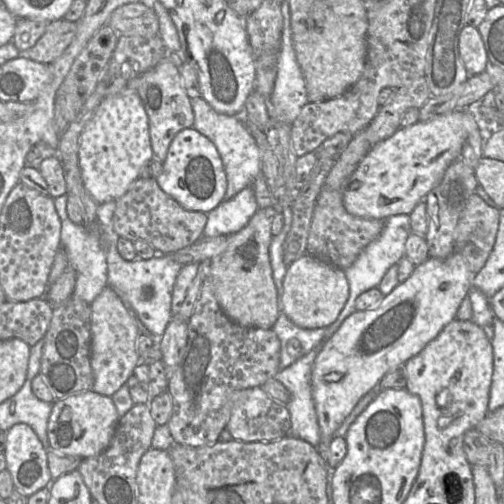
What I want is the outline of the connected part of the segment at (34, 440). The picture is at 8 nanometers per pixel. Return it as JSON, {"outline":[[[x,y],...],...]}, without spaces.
{"outline":[[[25,423],[13,425],[6,433],[6,469],[14,487],[26,497],[49,488],[52,478],[47,454],[35,431]]]}

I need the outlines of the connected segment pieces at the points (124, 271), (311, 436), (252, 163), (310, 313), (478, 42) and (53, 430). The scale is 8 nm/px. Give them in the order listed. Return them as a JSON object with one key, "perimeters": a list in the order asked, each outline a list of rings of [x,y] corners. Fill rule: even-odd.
{"perimeters":[[[[67,196],[53,198],[53,203],[61,221],[60,243],[65,251],[69,267],[76,272],[73,294],[91,304],[105,286],[110,286],[130,310],[133,310],[143,325],[155,336],[162,336],[172,318],[172,291],[183,265],[177,263],[171,255],[156,255],[143,260],[136,258],[124,260],[116,247],[117,235],[113,230],[113,215],[116,201],[97,206],[97,222],[83,226],[74,224],[67,215]],[[114,240],[115,242],[110,242]]],[[[322,345],[279,370],[275,376],[290,393],[286,405],[291,417],[290,434],[314,447],[319,446],[321,435],[312,394],[312,369]]],[[[202,97],[192,98],[194,127],[210,139],[220,154],[227,178],[224,200],[231,199],[261,174],[261,160],[255,139],[237,115],[227,115],[215,111]]],[[[304,254],[288,266],[283,279],[280,309],[301,328],[325,328],[340,314],[349,297],[349,283],[344,270],[326,260]]],[[[465,25],[459,36],[459,53],[470,76],[486,70],[489,62],[481,34],[476,27]]],[[[93,390],[58,399],[53,403],[47,424],[50,447],[55,452],[67,457],[96,456],[111,443],[119,418],[112,398]]]]}

